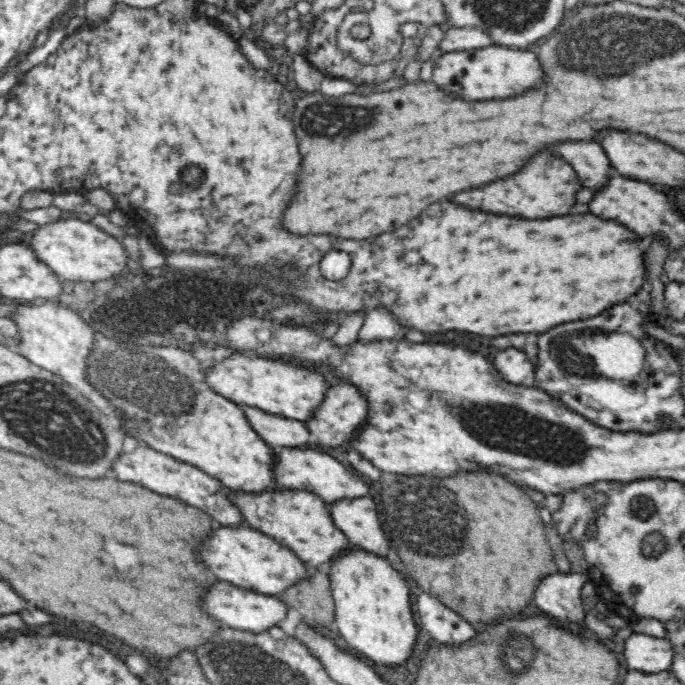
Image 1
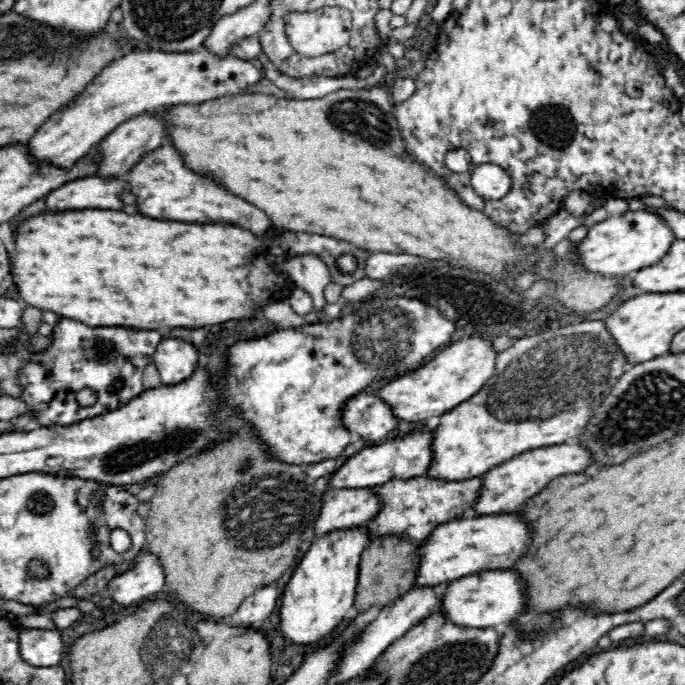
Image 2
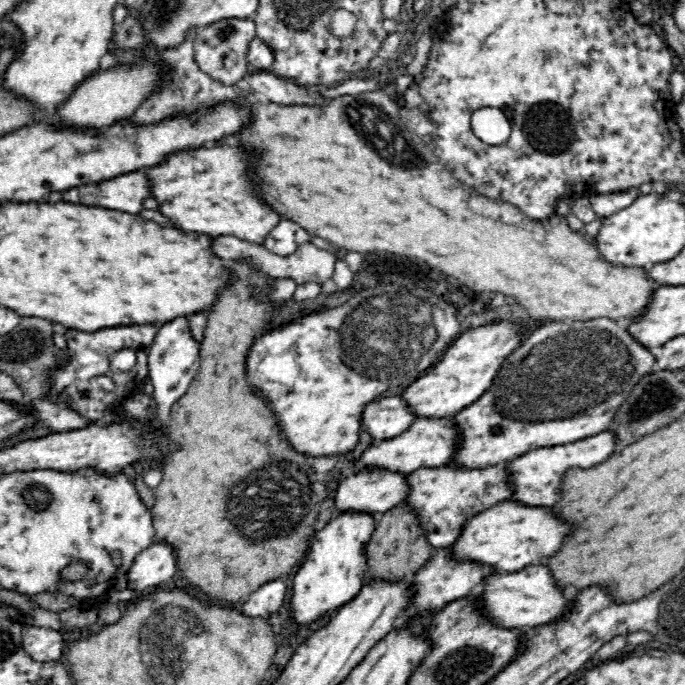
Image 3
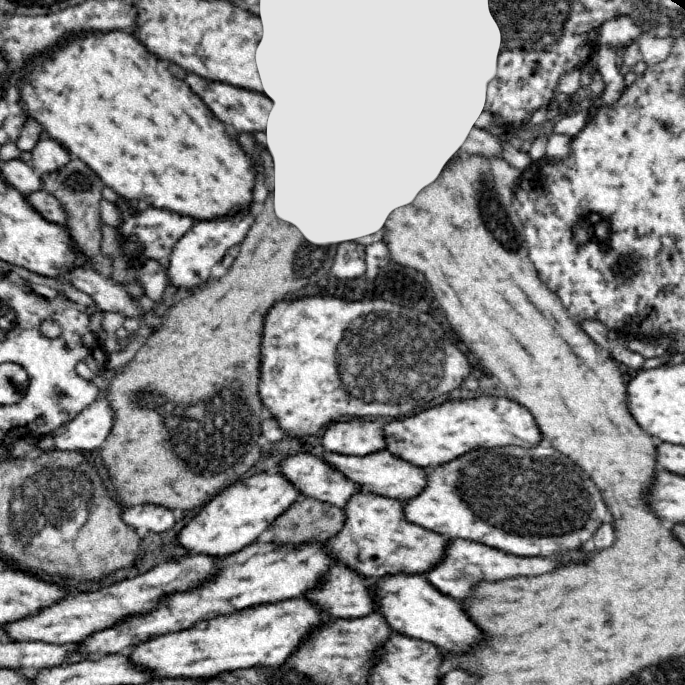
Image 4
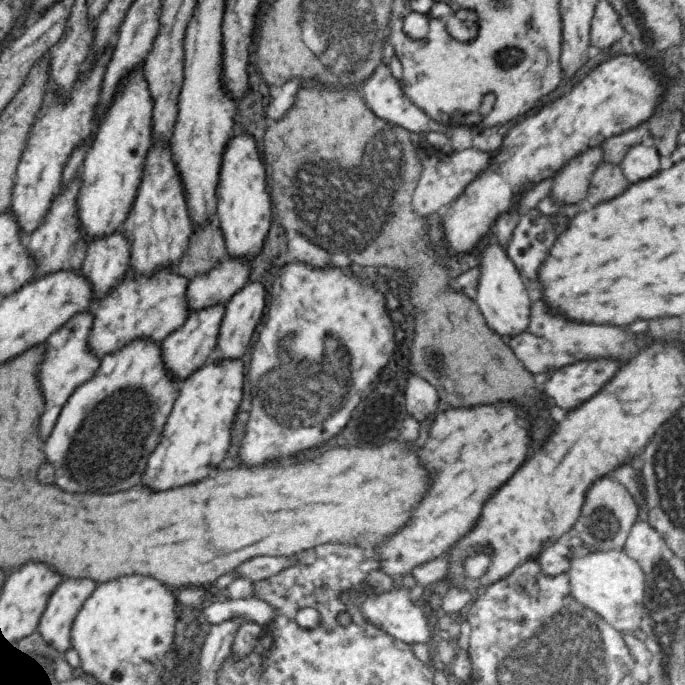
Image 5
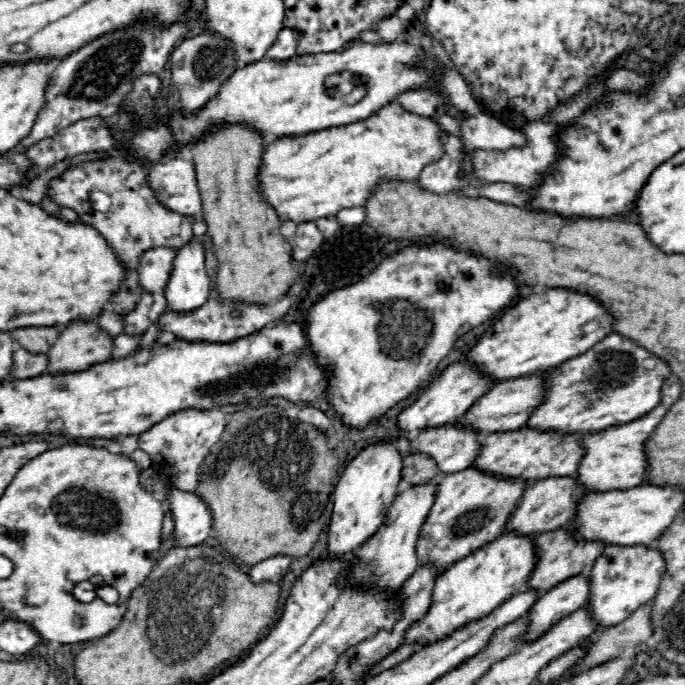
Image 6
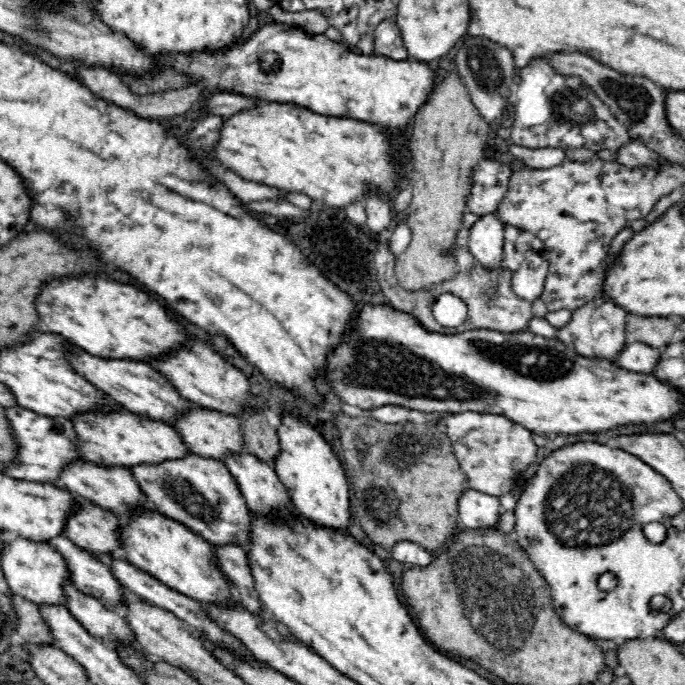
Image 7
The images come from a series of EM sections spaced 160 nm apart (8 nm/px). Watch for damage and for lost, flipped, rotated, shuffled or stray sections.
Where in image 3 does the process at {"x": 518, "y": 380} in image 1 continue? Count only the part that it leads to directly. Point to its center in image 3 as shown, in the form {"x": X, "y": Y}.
{"x": 175, "y": 360}

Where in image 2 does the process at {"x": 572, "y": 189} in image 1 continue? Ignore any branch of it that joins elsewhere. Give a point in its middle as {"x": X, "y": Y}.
{"x": 167, "y": 190}

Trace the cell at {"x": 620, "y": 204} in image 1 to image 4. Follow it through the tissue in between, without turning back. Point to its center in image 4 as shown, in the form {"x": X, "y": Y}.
{"x": 246, "y": 111}

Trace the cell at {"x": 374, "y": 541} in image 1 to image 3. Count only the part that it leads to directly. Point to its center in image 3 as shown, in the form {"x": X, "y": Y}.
{"x": 372, "y": 490}

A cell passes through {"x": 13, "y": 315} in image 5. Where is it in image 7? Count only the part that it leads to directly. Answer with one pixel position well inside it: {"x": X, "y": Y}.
{"x": 39, "y": 512}

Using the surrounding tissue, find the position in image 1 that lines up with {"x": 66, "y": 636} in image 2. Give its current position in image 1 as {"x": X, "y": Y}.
{"x": 618, "y": 636}

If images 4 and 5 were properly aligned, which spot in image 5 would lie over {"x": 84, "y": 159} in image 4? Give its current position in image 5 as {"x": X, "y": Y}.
{"x": 626, "y": 200}

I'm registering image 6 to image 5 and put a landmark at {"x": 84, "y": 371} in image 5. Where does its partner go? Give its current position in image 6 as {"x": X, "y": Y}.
{"x": 579, "y": 450}

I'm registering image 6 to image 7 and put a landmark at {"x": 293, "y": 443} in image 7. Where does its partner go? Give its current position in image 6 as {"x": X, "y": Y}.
{"x": 391, "y": 443}

